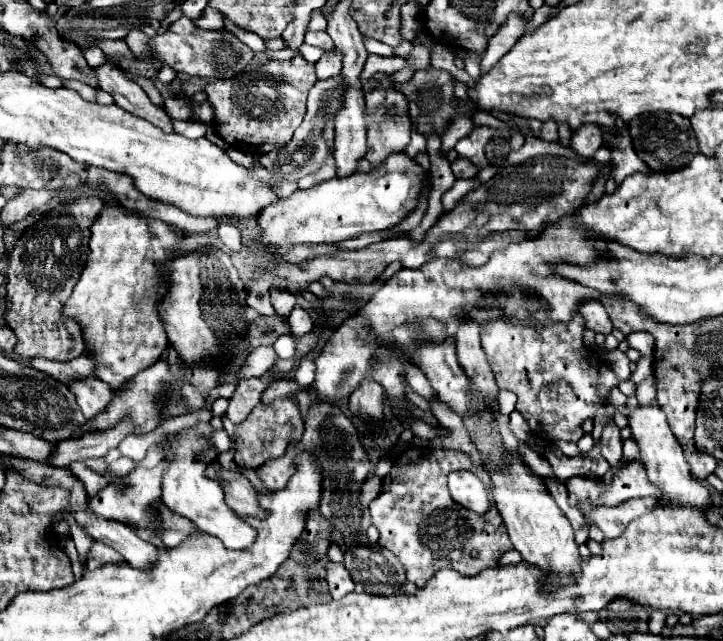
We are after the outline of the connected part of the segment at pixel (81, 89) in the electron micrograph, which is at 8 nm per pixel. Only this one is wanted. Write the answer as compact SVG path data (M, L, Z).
M64 81L64 87L72 87L82 99L88 99L88 101L94 101L94 97L96 97L96 91L82 81Z

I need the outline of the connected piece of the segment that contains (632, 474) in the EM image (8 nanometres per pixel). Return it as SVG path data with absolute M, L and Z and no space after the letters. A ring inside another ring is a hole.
M639 460L628 461L612 475L612 481L570 477L566 483L570 505L578 505L580 501L592 501L594 505L620 505L622 501L634 497L656 497L656 487L648 483L646 471Z

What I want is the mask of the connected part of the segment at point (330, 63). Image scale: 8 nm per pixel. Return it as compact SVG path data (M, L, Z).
M326 51L324 57L316 63L316 75L318 79L330 79L340 75L342 63L340 63L340 53L336 51Z

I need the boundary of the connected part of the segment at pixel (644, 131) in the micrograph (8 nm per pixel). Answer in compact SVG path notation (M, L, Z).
M652 111L652 115L640 115L640 119L632 119L632 123L628 123L628 131L632 135L636 155L648 167L652 167L652 171L676 171L686 167L686 163L692 161L692 155L700 153L690 119L670 111Z

